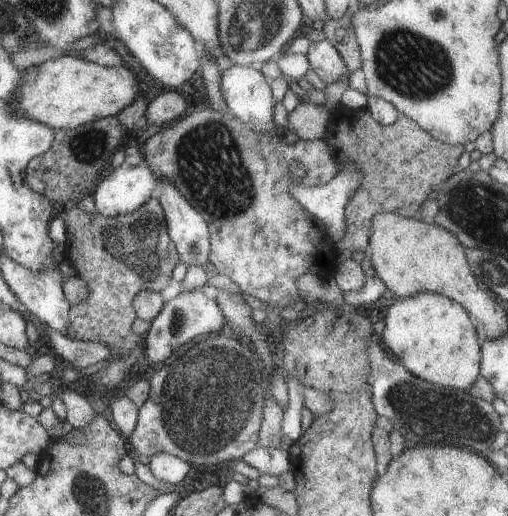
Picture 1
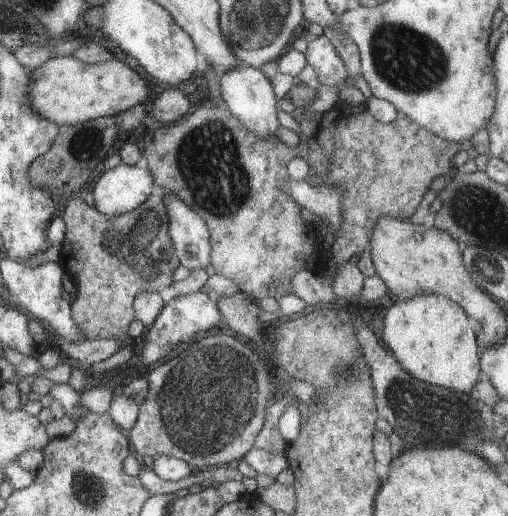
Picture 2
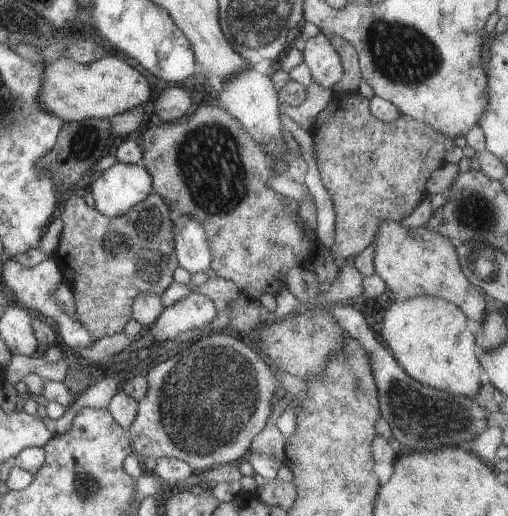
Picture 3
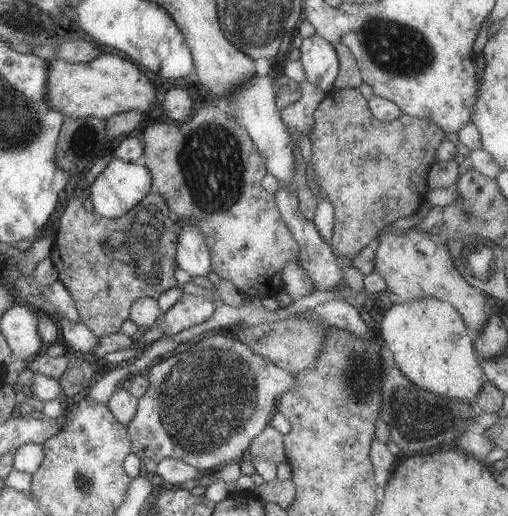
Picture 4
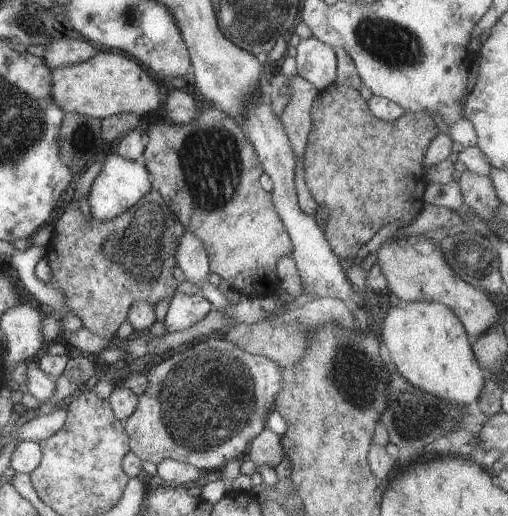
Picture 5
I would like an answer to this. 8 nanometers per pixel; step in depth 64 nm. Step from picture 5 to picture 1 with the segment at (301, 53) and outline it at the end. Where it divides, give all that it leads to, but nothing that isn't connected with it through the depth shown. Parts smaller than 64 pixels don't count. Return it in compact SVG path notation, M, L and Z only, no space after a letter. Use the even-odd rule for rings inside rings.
M327 39L322 42L311 42L306 56L311 69L327 85L337 82L349 73L340 54Z

